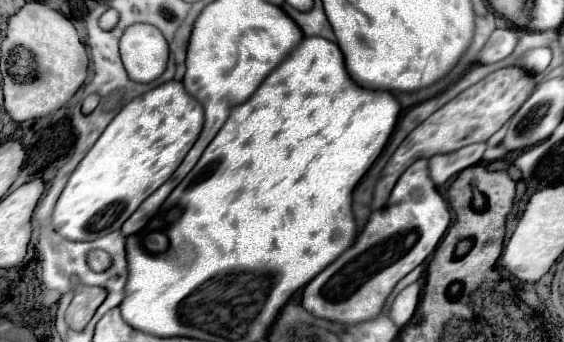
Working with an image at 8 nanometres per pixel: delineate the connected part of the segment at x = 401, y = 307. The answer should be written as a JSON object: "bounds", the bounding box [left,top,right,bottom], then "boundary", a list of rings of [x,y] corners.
{"bounds":[391,282,421,326],"boundary":[[[413,282],[411,286],[407,286],[407,288],[395,298],[395,302],[393,302],[393,306],[391,306],[391,320],[395,320],[395,324],[405,326],[405,324],[411,320],[415,308],[417,308],[417,302],[419,302],[419,292],[421,292],[419,282]]]}

